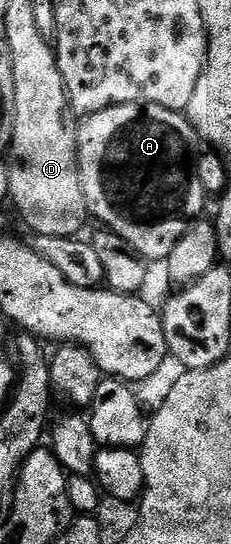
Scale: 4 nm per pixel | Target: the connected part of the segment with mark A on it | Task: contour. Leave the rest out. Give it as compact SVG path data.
M137 102L113 106L111 110L89 115L83 122L86 123L77 127L78 171L87 211L93 217L95 214L105 229L123 238L135 254L151 263L161 263L170 257L178 241L187 232L186 209L190 202L203 201L204 198L201 189L198 189L200 176L196 154L190 151L190 145L196 142L190 119L177 110Z

